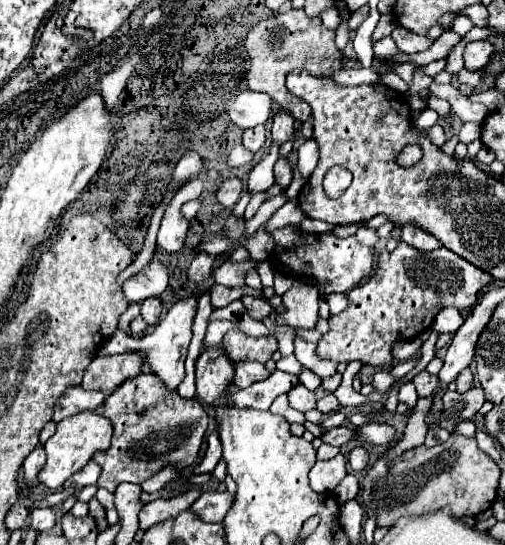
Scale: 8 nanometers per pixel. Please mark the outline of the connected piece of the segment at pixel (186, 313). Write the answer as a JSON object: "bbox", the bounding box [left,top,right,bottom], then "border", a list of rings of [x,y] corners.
{"bbox":[100,291,198,391],"border":[[[192,291],[186,297],[182,297],[180,301],[176,301],[170,311],[166,313],[166,317],[154,325],[154,331],[144,333],[140,339],[132,339],[128,335],[124,335],[124,331],[116,331],[110,339],[104,341],[100,355],[114,355],[114,353],[122,353],[122,351],[134,351],[140,353],[144,363],[150,367],[150,371],[154,375],[160,377],[160,381],[166,385],[168,391],[176,391],[178,385],[184,379],[184,359],[188,353],[188,345],[192,339],[192,323],[194,323],[194,315],[196,315],[196,301],[198,301],[198,293]]]}

